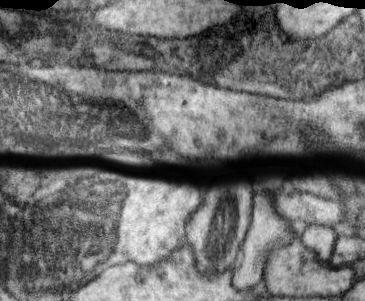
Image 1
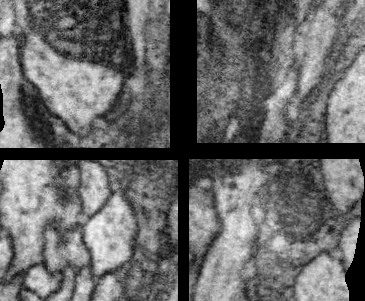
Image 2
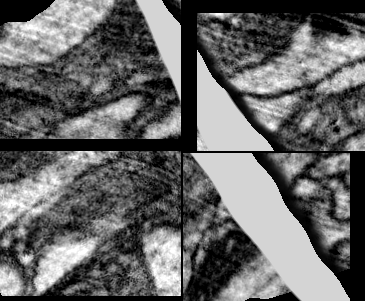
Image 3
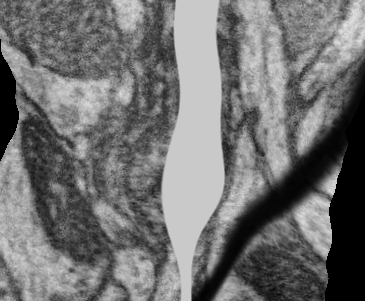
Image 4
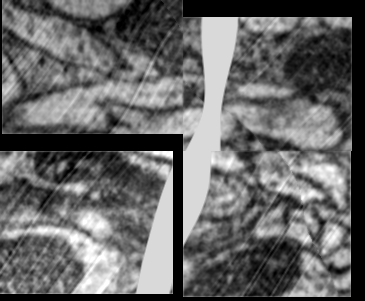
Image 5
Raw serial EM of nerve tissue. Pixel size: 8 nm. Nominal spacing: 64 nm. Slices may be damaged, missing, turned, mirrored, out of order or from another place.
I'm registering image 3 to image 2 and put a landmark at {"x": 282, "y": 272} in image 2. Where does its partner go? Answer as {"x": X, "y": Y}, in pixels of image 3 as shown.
{"x": 228, "y": 31}

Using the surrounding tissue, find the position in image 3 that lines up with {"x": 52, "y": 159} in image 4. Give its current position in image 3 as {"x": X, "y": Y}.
{"x": 209, "y": 270}

